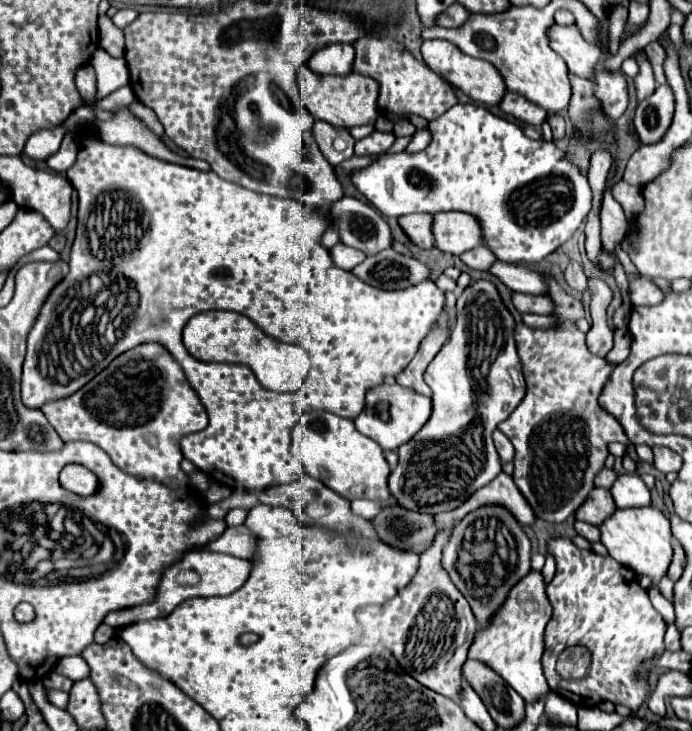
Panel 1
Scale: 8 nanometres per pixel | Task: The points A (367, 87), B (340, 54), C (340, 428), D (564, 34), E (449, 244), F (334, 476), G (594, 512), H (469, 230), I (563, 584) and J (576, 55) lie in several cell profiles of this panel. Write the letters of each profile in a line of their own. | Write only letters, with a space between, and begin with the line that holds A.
A
B
C F
D J
E H
G
I

